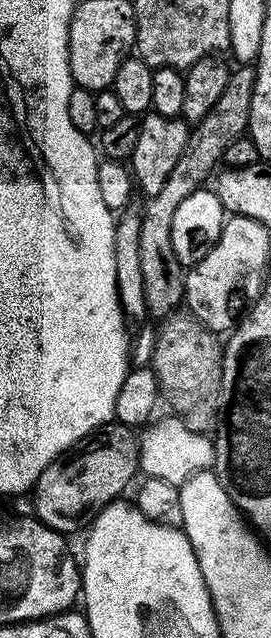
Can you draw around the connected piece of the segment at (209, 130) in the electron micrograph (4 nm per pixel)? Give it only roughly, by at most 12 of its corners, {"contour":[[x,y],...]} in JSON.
{"contour":[[252,66],[217,103],[141,209],[141,279],[152,318],[185,301],[173,211],[212,180],[246,132]]}

